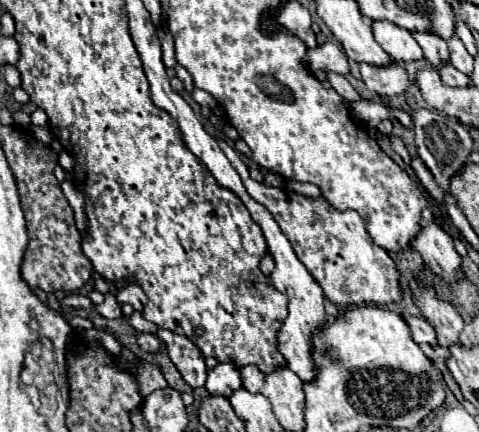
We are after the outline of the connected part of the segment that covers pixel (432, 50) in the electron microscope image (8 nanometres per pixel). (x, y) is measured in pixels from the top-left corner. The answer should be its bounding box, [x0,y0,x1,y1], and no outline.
[412,31,450,67]

